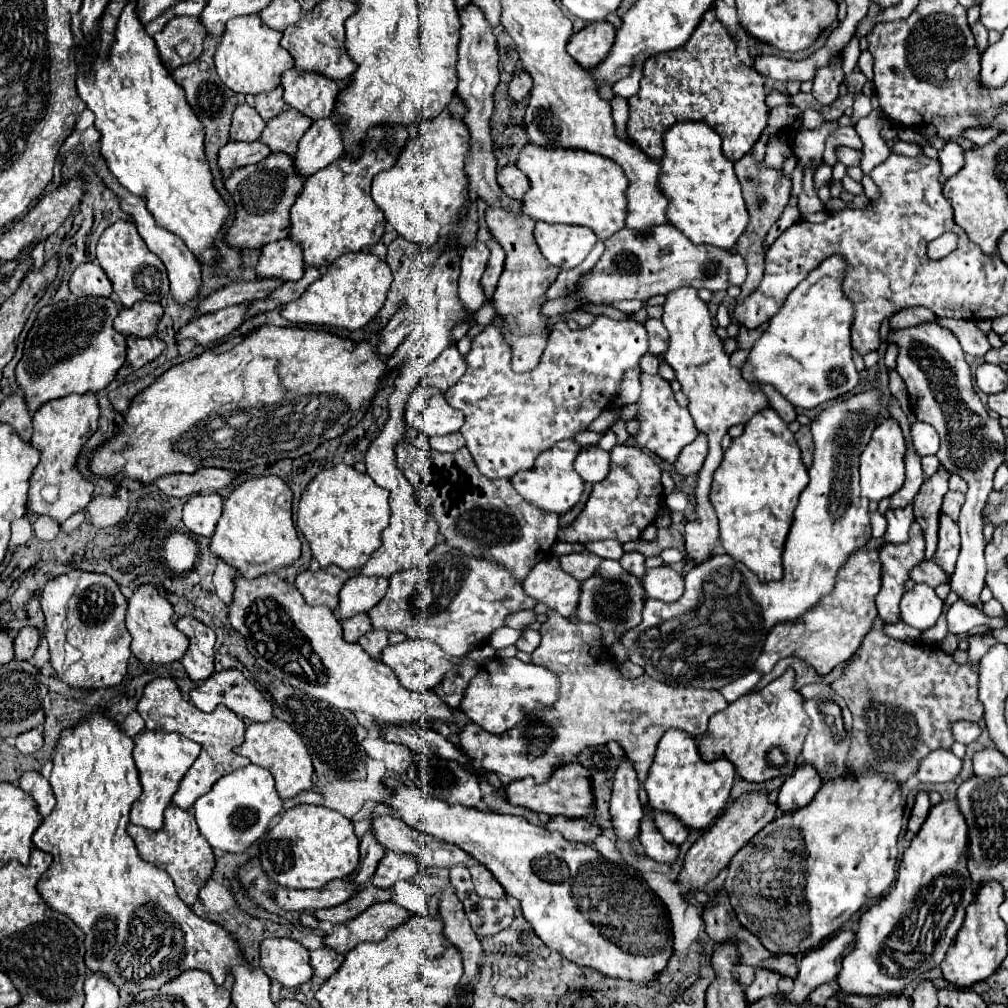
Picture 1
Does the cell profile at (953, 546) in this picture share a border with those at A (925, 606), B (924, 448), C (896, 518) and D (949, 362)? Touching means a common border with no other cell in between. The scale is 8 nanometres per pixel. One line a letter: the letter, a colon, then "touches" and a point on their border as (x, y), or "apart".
A: apart
B: apart
C: apart
D: touches (959, 549)

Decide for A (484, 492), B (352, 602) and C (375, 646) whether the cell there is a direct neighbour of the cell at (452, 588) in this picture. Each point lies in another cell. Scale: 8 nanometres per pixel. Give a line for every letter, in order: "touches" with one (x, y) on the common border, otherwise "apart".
A: touches (482, 557)
B: touches (381, 597)
C: touches (382, 628)

